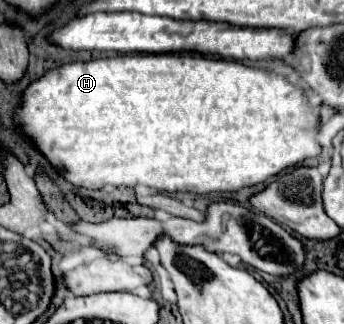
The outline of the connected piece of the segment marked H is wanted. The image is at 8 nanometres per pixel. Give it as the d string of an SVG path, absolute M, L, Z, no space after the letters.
M119 55L109 59L91 59L85 63L71 63L63 65L59 69L47 71L43 77L33 81L25 93L23 93L23 107L17 111L19 123L23 133L27 133L37 149L61 171L61 175L85 189L101 189L105 185L147 185L157 191L187 191L187 193L215 193L215 191L239 191L243 187L253 187L259 183L269 181L271 177L277 177L281 173L287 173L295 167L299 167L305 159L315 159L321 155L321 143L317 141L319 135L319 109L313 107L305 99L305 89L299 85L293 85L285 75L281 73L269 73L261 71L243 63L235 61L223 61L223 59L207 59L199 55Z

